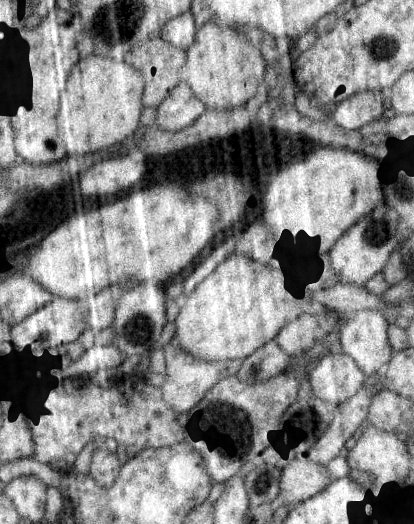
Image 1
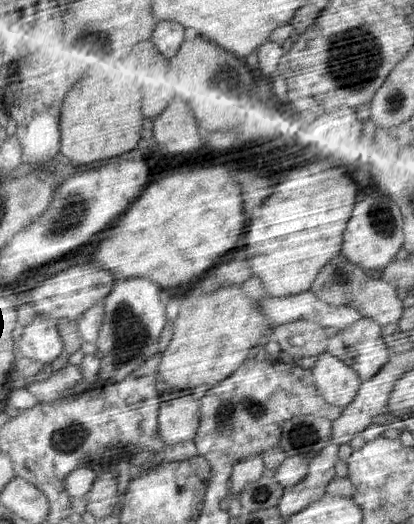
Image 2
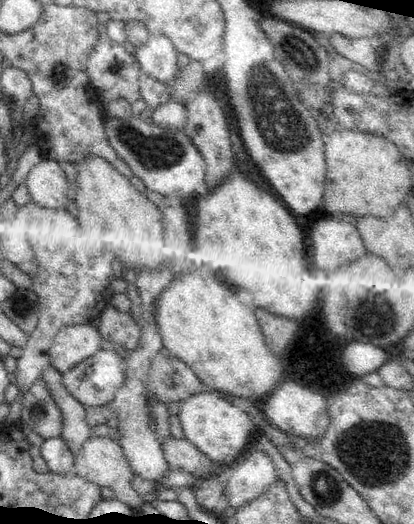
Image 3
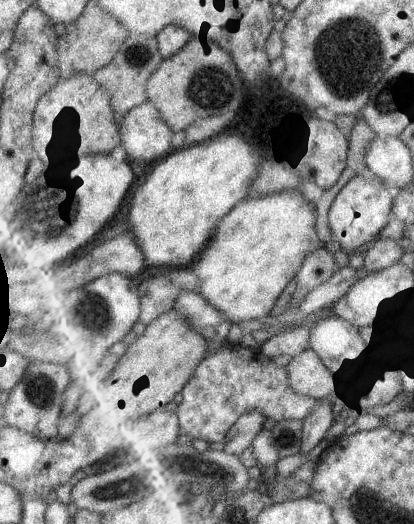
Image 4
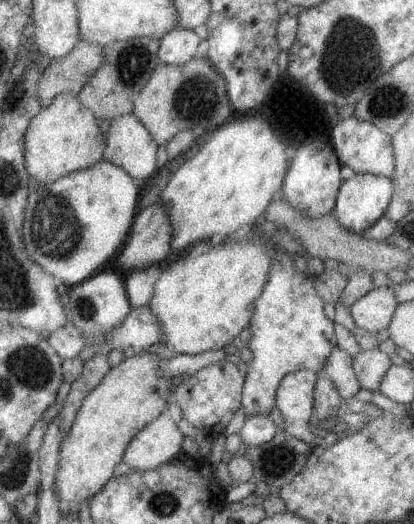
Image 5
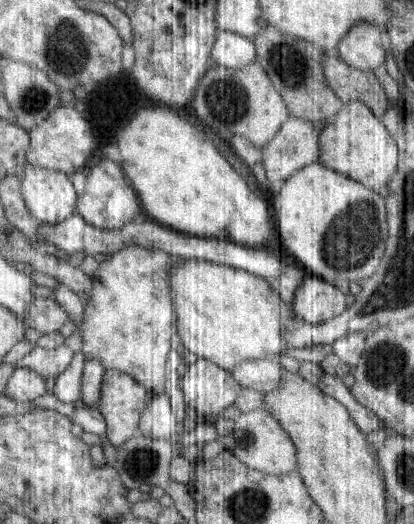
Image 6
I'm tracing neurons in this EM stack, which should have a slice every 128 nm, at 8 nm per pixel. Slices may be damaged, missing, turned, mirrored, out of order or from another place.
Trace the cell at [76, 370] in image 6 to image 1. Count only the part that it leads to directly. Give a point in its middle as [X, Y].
[364, 337]

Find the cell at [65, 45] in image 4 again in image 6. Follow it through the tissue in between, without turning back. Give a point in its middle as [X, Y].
[350, 85]

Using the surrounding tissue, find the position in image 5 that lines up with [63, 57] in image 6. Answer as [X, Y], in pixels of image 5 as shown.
[350, 57]

